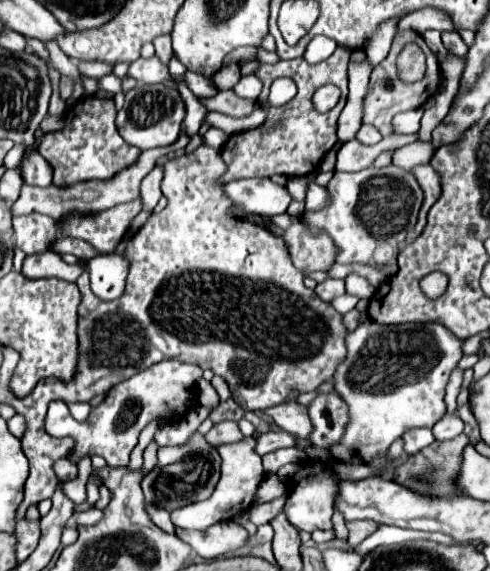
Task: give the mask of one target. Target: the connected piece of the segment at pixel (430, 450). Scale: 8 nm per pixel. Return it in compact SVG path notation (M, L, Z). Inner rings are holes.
M460 433L458 437L450 439L450 441L434 441L432 445L428 445L426 449L422 449L420 453L408 457L406 463L402 463L400 467L394 469L392 479L400 481L402 485L424 493L424 495L450 495L450 493L460 493L454 485L454 479L460 471L460 463L462 463L462 449L468 445L468 437L464 433Z

